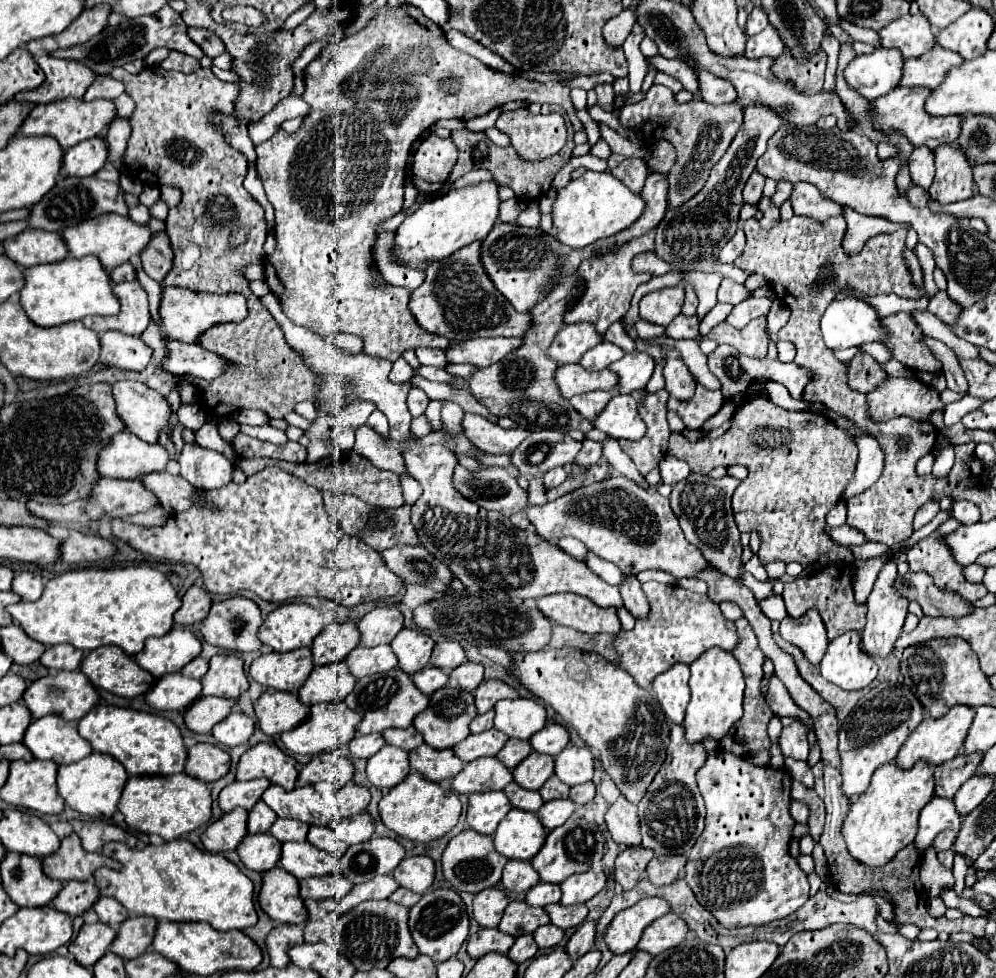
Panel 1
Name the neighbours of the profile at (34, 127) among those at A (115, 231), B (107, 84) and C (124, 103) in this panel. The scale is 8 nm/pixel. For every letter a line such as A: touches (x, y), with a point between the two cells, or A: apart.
A: apart
B: touches (97, 98)
C: touches (115, 107)

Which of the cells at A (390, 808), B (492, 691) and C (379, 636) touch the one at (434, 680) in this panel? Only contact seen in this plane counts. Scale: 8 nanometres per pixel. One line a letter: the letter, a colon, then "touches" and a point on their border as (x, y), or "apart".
A: apart
B: apart
C: apart

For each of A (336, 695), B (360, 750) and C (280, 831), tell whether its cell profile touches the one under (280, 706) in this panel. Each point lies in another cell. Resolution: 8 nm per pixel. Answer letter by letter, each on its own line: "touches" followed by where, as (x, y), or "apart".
A: touches (301, 701)
B: apart
C: apart

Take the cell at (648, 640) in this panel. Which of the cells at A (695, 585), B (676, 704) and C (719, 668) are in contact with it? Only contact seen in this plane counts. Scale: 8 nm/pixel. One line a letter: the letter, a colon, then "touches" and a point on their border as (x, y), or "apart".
A: touches (689, 590)
B: touches (665, 671)
C: touches (708, 649)

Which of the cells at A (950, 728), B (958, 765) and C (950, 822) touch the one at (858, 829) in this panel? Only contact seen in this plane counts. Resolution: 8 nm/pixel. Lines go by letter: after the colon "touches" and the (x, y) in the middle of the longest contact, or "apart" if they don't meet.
A: touches (913, 764)
B: touches (934, 780)
C: touches (918, 818)

